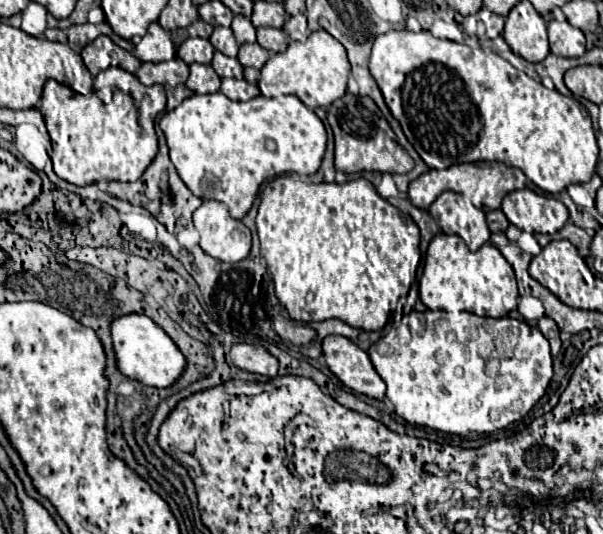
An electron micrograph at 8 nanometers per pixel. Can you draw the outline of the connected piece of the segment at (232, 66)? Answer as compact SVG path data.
M215 51L215 57L213 57L211 65L213 65L213 69L217 71L219 77L243 79L243 67L241 67L241 63L239 63L237 59L233 59L233 57L227 57L227 55Z

